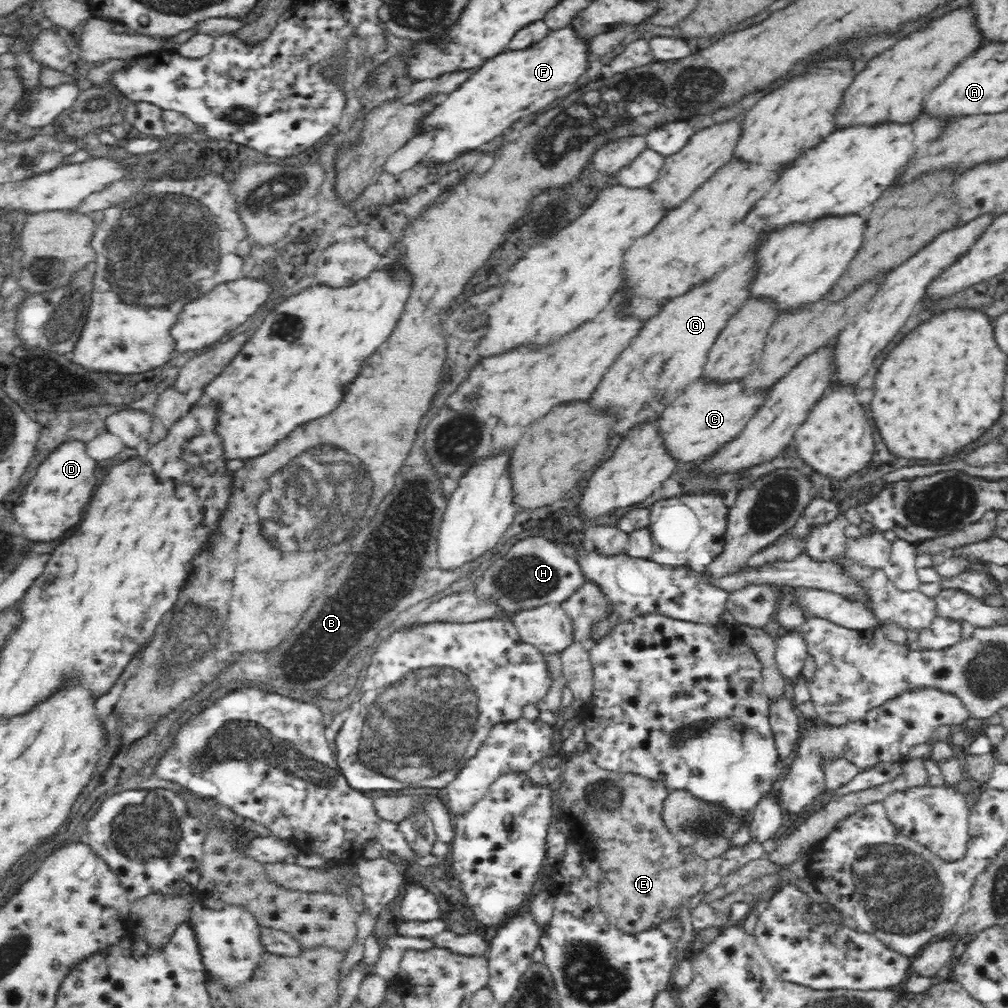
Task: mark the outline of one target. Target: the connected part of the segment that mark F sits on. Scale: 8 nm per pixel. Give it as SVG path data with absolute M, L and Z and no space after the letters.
M564 26L562 30L550 30L528 50L504 50L490 56L475 69L469 80L447 94L446 100L423 118L419 130L423 126L438 128L433 147L424 156L423 164L452 160L458 154L492 140L518 118L546 108L560 96L560 90L566 84L574 84L588 70L588 50L590 42L580 38L574 26Z

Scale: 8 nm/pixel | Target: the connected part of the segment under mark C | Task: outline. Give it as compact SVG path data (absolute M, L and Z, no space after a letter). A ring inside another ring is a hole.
M702 380L690 384L682 394L674 398L670 406L662 410L660 418L656 420L656 428L664 442L666 454L680 462L692 462L702 456L710 456L722 444L734 440L740 434L762 400L764 394L760 394L760 398L744 396L738 382L732 382L726 388L708 388L708 384L704 384Z

